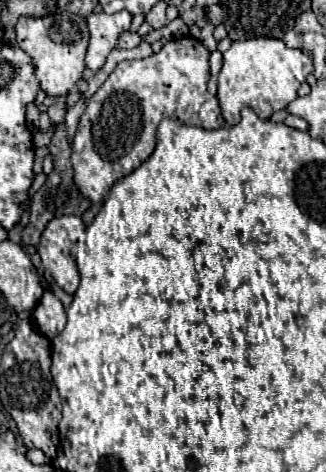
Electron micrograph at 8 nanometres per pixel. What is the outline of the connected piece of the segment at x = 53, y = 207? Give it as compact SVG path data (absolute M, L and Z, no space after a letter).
M58 123L54 127L54 137L50 141L50 147L48 147L50 155L54 157L54 169L52 173L46 177L46 183L42 185L42 189L34 195L32 199L32 211L30 211L30 223L26 225L26 229L22 231L22 241L26 245L38 245L40 241L40 235L46 227L46 223L54 217L60 217L60 215L82 215L92 203L90 199L86 199L80 189L76 187L74 183L74 171L72 171L72 165L70 165L70 143L68 143L68 133L66 133L66 123Z

